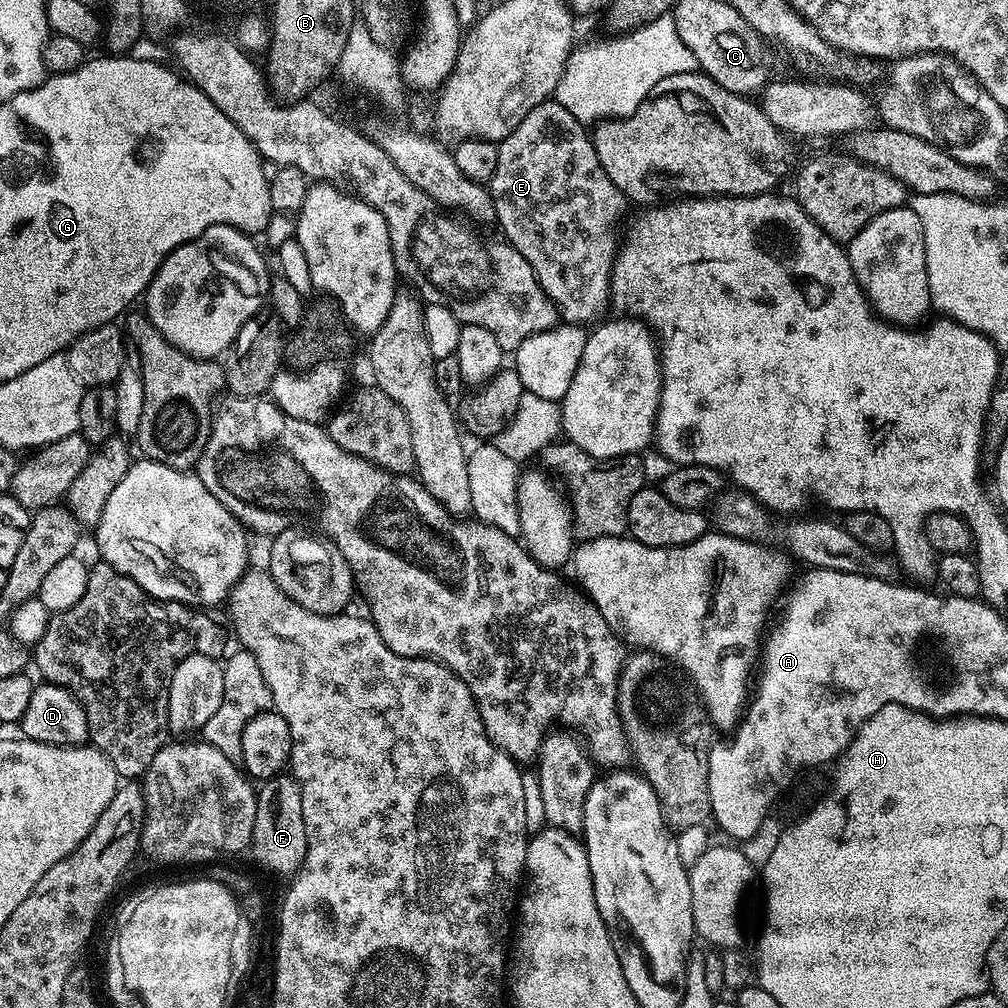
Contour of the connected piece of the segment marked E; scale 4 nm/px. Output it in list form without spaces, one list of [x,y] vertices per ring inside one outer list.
[[[556,99],[543,100],[541,104],[534,106],[534,110],[530,110],[530,114],[526,114],[526,118],[522,118],[522,122],[518,122],[516,129],[508,137],[499,141],[498,166],[494,169],[492,179],[488,181],[486,187],[492,195],[491,211],[496,212],[496,220],[500,223],[501,230],[504,231],[501,232],[503,239],[513,244],[518,250],[518,254],[522,254],[522,258],[526,258],[526,262],[530,262],[530,270],[534,270],[545,296],[555,306],[559,319],[565,324],[581,326],[588,326],[599,321],[605,315],[603,312],[607,310],[608,304],[610,305],[612,272],[618,257],[616,231],[620,228],[620,219],[624,216],[626,201],[618,190],[618,186],[614,186],[614,182],[610,182],[606,170],[602,170],[602,162],[598,162],[598,154],[592,145],[589,129],[581,124],[578,118],[574,118],[574,114],[570,114],[570,110],[566,110],[566,106],[559,104]]]

